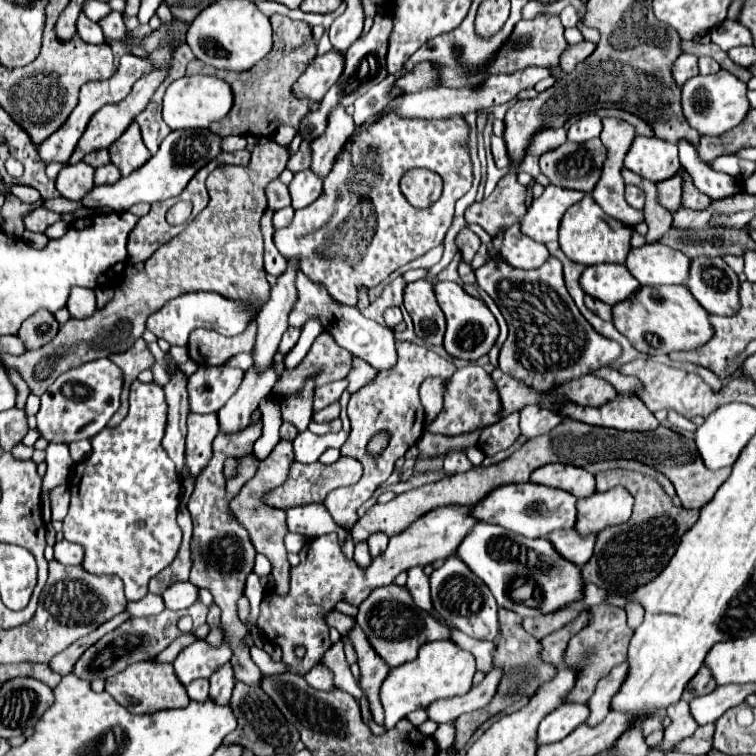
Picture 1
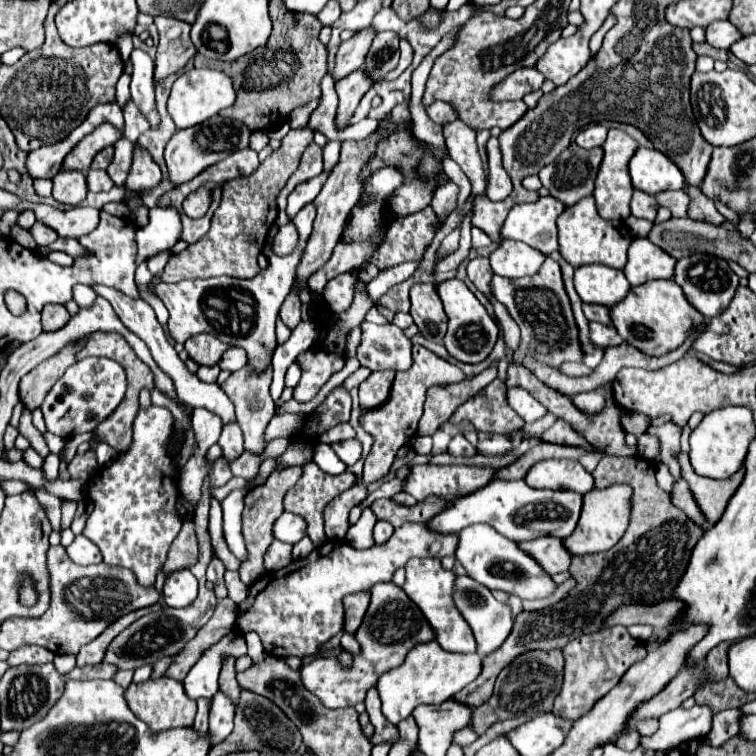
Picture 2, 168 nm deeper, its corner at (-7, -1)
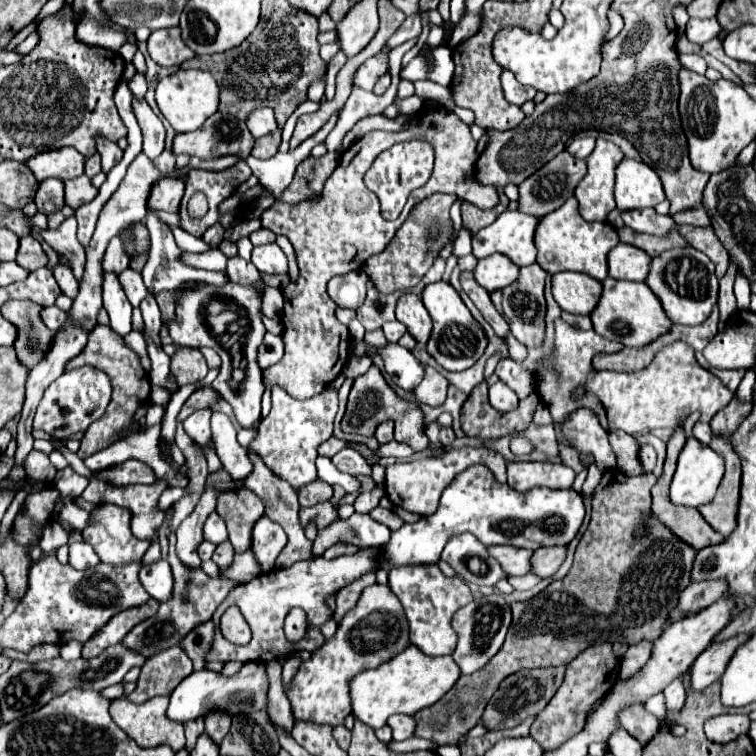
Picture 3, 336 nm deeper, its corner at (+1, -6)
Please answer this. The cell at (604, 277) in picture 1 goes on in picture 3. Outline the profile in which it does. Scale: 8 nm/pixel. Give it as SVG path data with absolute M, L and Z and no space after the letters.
M555 273L553 295L563 311L575 315L589 315L599 303L601 281L583 273Z

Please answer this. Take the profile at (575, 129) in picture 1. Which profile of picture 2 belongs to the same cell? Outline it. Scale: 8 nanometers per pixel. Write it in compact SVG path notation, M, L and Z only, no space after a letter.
M593 124L593 126L587 126L583 132L579 132L579 136L575 138L575 142L581 146L581 148L597 148L605 142L607 138L607 128L601 126L601 124Z

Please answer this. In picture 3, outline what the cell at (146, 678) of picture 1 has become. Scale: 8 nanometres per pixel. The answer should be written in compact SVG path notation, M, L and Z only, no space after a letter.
M127 697L123 699L113 699L109 713L113 717L115 723L119 723L119 727L141 747L157 747L157 745L169 745L173 747L173 751L179 751L185 745L185 731L183 731L183 723L173 721L167 717L167 703L169 697L153 697L147 703L133 703Z

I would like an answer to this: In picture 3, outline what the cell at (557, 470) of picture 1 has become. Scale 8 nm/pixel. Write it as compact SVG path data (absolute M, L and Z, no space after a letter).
M509 463L507 465L507 483L519 491L527 493L533 487L549 489L571 489L575 481L575 471L563 463Z

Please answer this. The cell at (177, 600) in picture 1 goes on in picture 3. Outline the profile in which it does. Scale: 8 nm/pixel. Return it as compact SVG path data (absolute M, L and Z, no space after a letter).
M157 561L153 565L143 565L139 579L145 587L145 591L157 599L159 603L169 601L173 595L173 573L167 561Z

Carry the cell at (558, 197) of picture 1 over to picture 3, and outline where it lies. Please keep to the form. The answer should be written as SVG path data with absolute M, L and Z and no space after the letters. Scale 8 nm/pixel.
M503 211L489 227L481 229L473 237L473 255L477 259L491 253L503 253L519 267L537 261L535 229L539 225L537 215L521 211Z

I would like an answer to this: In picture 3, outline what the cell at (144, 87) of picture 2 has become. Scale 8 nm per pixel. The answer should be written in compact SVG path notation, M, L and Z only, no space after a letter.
M133 97L133 113L137 117L137 123L143 131L143 153L149 159L155 159L163 147L165 147L165 129L161 119L153 113L149 103L145 99Z

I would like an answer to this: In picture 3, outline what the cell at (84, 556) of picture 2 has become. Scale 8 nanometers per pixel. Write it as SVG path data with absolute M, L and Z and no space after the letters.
M77 541L77 543L69 545L69 565L71 567L75 567L79 571L85 571L89 567L95 567L97 563L99 563L99 557L89 543Z

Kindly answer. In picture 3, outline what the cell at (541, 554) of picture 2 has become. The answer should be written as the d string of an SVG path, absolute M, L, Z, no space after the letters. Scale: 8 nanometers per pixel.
M501 545L501 547L491 547L489 553L501 563L501 567L503 567L503 571L507 571L507 575L531 573L533 551L517 549L517 547L511 547L511 545Z

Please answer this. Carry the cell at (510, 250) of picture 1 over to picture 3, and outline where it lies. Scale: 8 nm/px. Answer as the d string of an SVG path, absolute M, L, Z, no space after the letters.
M501 253L479 259L475 267L477 283L485 287L489 293L515 283L517 277L519 277L519 267L511 259L507 259L507 255Z

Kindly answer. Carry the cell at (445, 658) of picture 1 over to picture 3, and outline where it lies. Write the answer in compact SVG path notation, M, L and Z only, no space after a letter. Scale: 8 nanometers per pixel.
M409 645L405 651L383 663L383 667L363 671L351 681L351 699L353 699L353 717L361 719L365 725L379 729L395 713L415 715L417 711L437 703L447 691L453 689L461 677L459 665L453 657L429 657L419 647Z

